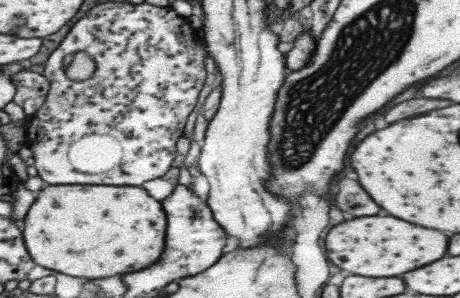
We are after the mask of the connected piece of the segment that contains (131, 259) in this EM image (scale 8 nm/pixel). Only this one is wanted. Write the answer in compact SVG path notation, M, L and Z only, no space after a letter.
M48 185L47 187L48 189L40 190L40 195L36 197L36 201L31 205L30 211L28 211L22 223L22 231L25 234L27 248L34 261L38 262L38 265L42 265L46 269L54 269L57 273L80 277L88 282L92 282L94 279L126 275L126 273L134 273L134 271L152 267L164 255L166 235L168 235L166 229L169 227L166 210L162 207L163 202L152 197L143 187L138 187L138 189L118 189L114 185Z

